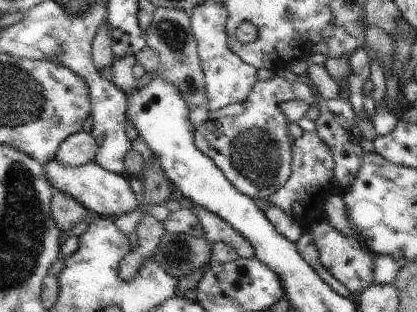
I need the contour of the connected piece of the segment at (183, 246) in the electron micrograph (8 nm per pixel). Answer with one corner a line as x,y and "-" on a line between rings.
166,233
152,257
170,275
183,278
210,262
212,250
213,243
204,235

